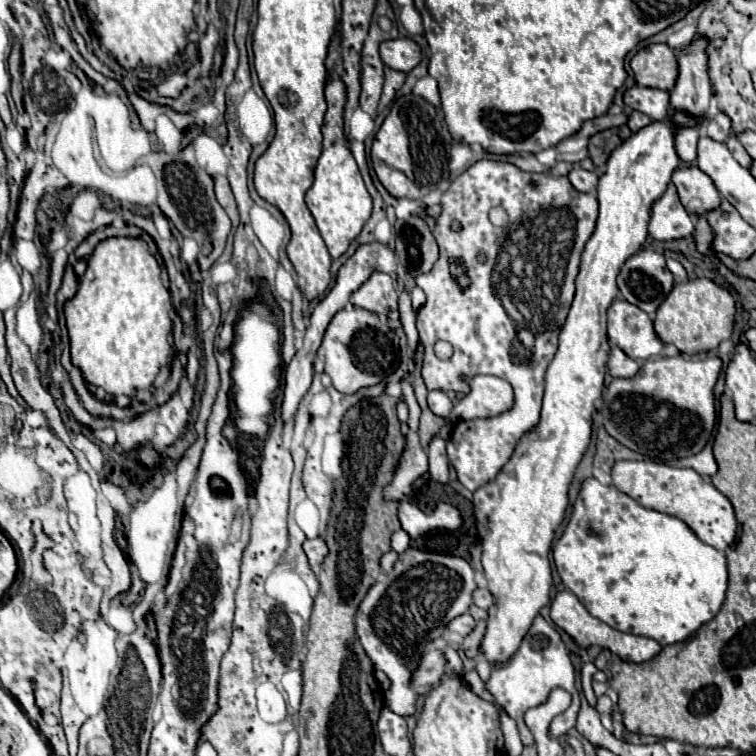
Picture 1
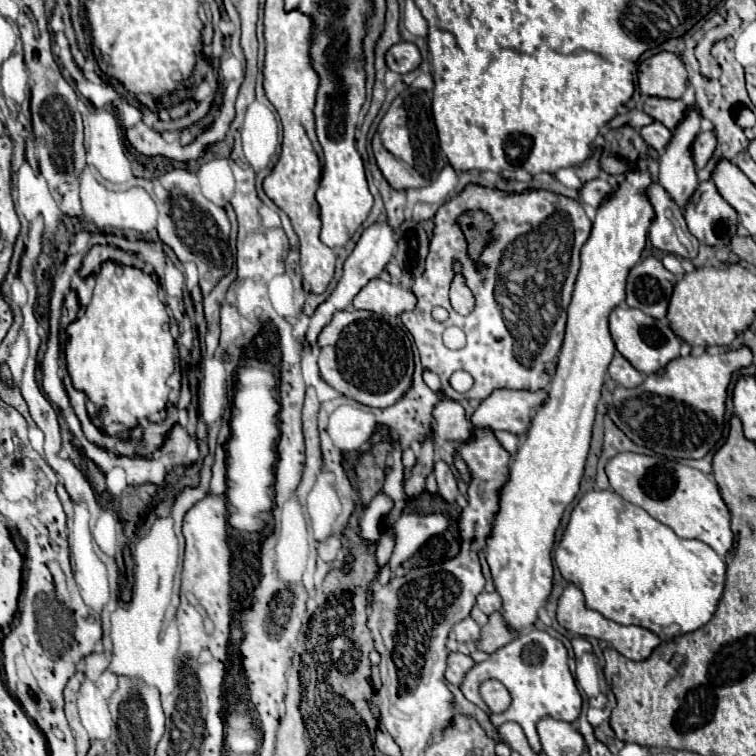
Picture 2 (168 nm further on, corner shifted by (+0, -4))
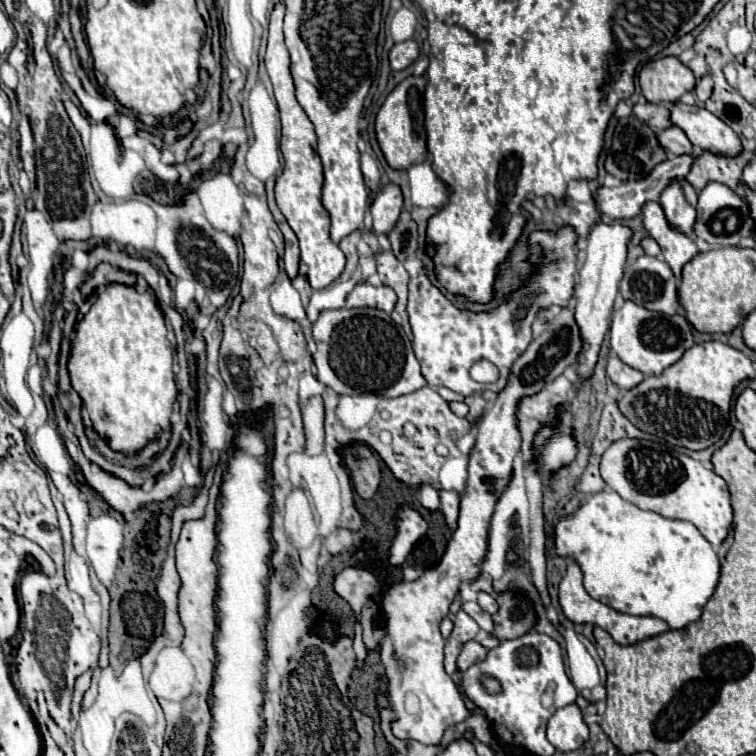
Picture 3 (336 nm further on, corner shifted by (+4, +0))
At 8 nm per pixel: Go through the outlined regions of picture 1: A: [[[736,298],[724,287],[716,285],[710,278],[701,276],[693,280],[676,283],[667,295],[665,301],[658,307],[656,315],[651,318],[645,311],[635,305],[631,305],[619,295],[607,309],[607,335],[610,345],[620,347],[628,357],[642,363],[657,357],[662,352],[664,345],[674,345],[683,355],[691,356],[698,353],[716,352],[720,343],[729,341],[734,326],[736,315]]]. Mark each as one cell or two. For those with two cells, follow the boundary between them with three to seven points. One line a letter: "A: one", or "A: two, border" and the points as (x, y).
A: two, border (652, 318), (654, 333), (664, 344)

